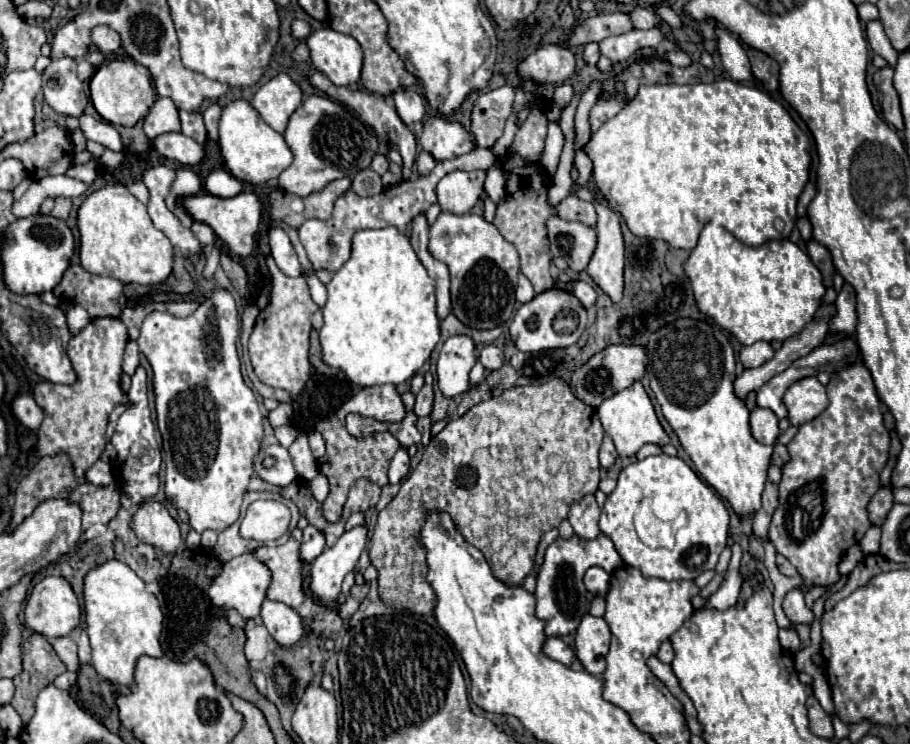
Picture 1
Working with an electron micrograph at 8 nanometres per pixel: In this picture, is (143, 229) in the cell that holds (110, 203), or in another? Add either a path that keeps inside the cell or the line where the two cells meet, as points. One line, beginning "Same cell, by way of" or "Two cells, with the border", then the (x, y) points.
Same cell, by way of (129, 209)

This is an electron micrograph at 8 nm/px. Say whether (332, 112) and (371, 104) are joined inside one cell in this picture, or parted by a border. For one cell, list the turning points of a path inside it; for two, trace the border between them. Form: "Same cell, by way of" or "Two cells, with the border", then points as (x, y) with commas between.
Two cells, with the border (320, 93), (344, 104), (350, 111)

